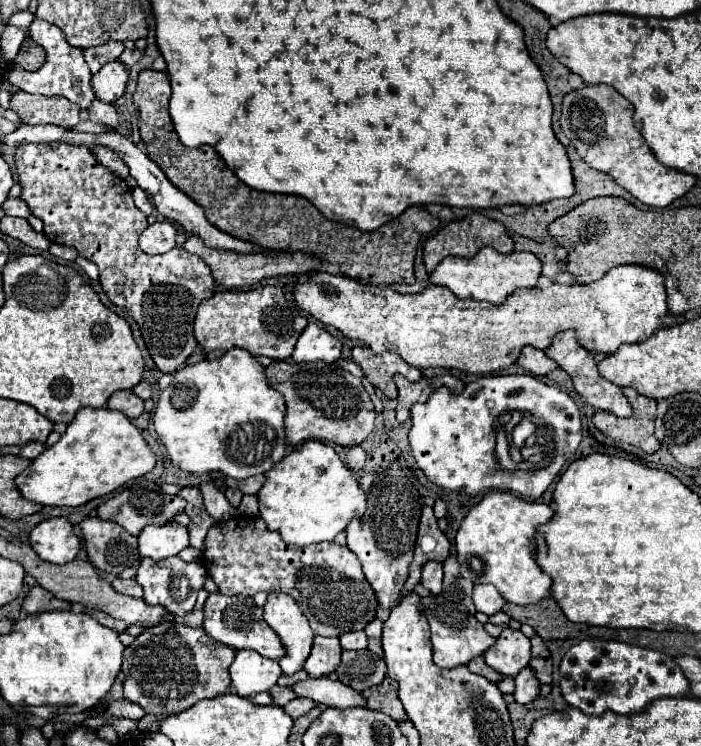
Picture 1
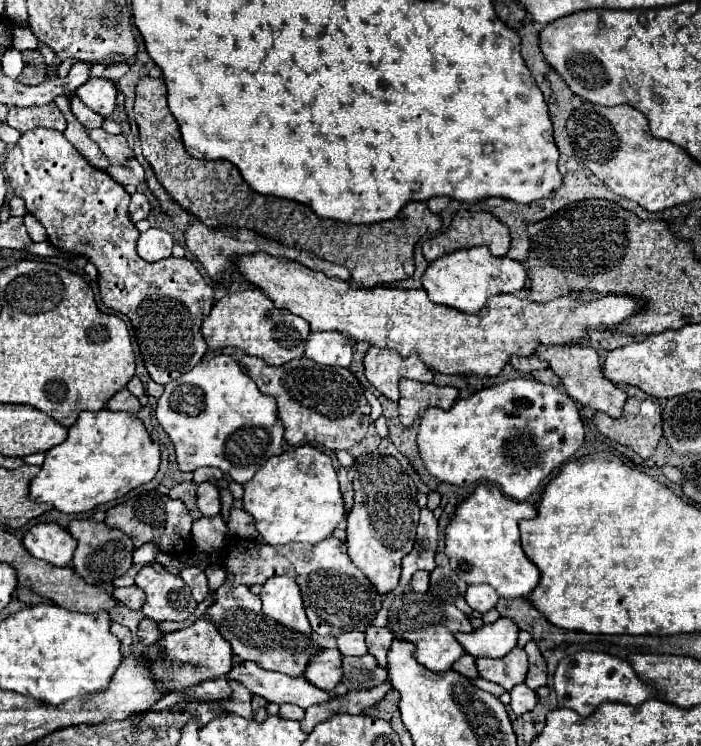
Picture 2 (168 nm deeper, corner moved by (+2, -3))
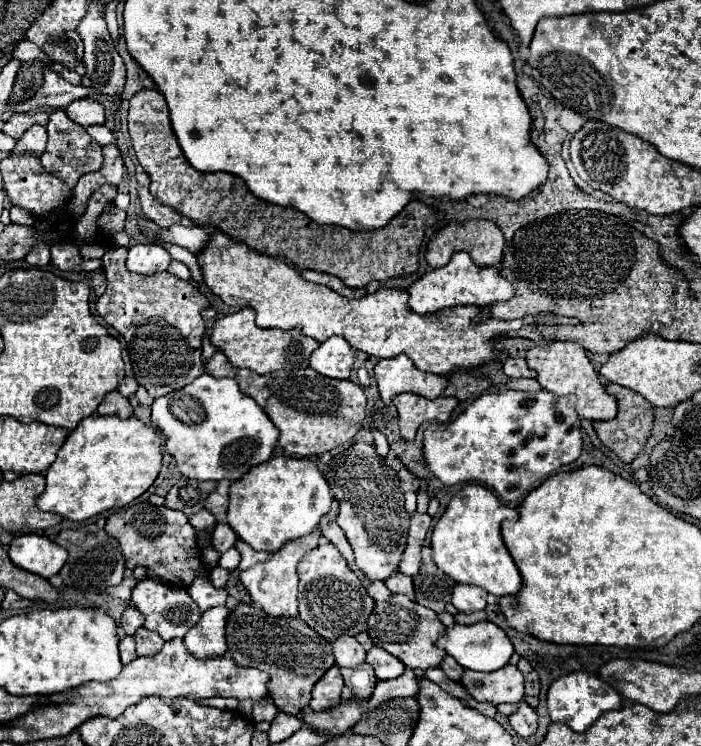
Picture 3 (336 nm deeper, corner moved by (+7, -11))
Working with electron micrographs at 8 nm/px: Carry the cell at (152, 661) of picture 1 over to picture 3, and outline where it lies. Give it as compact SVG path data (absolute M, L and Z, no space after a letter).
M215 606L203 612L201 620L183 638L191 654L199 658L213 658L213 656L223 656L227 652L225 624L229 614L231 608L227 606Z

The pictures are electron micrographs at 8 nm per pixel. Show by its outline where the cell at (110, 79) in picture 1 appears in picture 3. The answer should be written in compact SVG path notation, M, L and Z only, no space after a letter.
M79 98L79 100L73 100L67 108L65 108L65 114L81 124L81 126L93 126L93 124L103 124L105 122L105 112L103 112L103 106L91 98Z

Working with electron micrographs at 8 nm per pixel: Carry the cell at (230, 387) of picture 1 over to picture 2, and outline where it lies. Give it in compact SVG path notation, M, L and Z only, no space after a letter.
M220 354L208 362L200 362L190 372L184 372L166 384L164 394L156 402L156 420L174 444L176 462L182 472L194 472L202 466L216 466L222 472L228 472L234 482L246 484L270 456L284 452L284 426L278 426L276 400L264 396L256 388L254 380L242 372L238 360L230 354Z

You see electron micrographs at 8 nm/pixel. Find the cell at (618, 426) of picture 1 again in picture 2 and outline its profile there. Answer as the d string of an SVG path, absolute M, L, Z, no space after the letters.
M628 386L628 402L626 402L626 414L622 414L620 418L610 418L608 414L600 414L596 412L592 422L594 426L600 430L600 434L608 436L610 440L624 444L628 448L632 448L640 458L650 458L658 446L658 440L662 436L662 408L660 402L652 396L648 396L646 392L642 392L636 386Z

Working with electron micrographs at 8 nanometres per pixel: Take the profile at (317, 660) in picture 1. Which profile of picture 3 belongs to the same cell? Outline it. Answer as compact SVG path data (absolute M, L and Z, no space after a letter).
M333 666L325 672L323 680L313 688L313 700L311 710L327 710L341 704L341 688L343 688L343 676L339 674L339 666Z

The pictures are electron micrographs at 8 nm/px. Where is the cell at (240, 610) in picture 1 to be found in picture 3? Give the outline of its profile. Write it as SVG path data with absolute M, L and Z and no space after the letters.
M237 604L227 620L227 646L239 666L265 668L269 674L269 696L275 706L291 716L301 714L311 702L311 690L319 678L335 666L331 642L321 638L301 618L275 618L259 606Z

